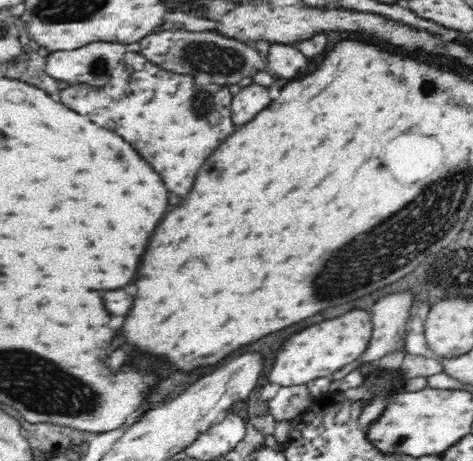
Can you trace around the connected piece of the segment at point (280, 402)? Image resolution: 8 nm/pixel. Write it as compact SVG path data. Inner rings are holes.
M305 384L280 387L276 396L268 402L269 412L276 424L295 422L314 400Z

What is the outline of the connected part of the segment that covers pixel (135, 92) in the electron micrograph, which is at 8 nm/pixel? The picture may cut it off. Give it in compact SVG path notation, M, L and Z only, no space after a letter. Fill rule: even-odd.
M129 51L122 58L122 68L118 68L118 72L110 76L109 82L102 88L78 83L62 88L58 96L62 104L74 108L74 112L88 116L88 120L118 132L128 144L134 144L134 148L146 156L154 172L166 180L166 188L184 196L192 190L192 180L196 180L204 160L234 132L234 124L230 120L232 94L228 87L216 86L210 80L210 74L206 72L197 74L195 80L190 75L166 72L140 52ZM164 82L170 86L166 92L160 90L164 88ZM192 86L194 100L148 100L160 98L162 94L188 98L188 90Z

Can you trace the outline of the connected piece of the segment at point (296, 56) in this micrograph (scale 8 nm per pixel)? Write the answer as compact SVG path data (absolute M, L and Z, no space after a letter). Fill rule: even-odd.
M272 44L267 57L270 68L284 78L302 74L304 70L308 70L308 64L310 64L308 58L300 50L286 44Z

